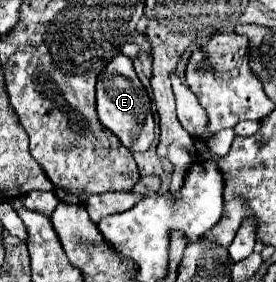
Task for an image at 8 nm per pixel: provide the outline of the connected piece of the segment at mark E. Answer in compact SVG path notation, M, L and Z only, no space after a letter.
M124 54L114 56L100 72L96 84L96 110L104 128L108 128L124 146L136 152L136 144L152 144L154 116L150 110L150 98L142 82L138 80L132 60Z

